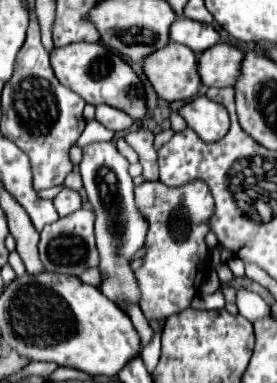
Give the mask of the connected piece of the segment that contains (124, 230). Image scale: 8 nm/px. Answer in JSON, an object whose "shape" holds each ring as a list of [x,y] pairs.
{"shape":[[[95,142],[83,148],[83,160],[81,160],[81,176],[83,186],[87,192],[87,200],[93,206],[95,212],[95,242],[99,250],[99,270],[105,274],[101,292],[113,300],[121,310],[127,310],[131,304],[139,304],[141,292],[135,278],[135,272],[131,270],[131,258],[145,246],[147,236],[147,220],[135,206],[133,198],[133,182],[127,172],[129,162],[117,152],[113,142]]]}

